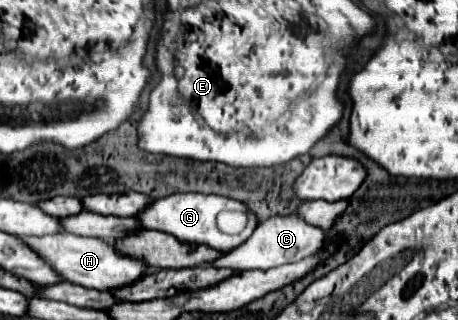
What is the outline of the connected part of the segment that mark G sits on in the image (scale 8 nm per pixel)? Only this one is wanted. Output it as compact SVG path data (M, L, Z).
M172 194L160 200L154 200L154 204L150 204L146 210L142 210L136 218L142 222L142 226L146 230L160 230L166 234L176 236L180 242L190 242L190 244L206 244L214 250L232 250L234 246L240 246L242 242L246 242L246 238L250 238L250 234L254 232L254 228L258 226L258 216L252 216L252 220L248 222L246 230L240 234L224 234L218 230L216 226L216 216L222 210L246 210L246 206L238 200L226 198L226 196L206 196L206 194Z

